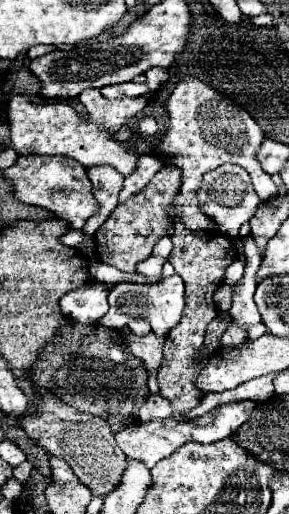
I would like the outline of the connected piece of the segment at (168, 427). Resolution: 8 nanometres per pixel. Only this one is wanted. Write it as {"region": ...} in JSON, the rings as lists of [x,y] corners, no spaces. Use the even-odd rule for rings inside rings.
{"region":[[[234,401],[234,403],[226,403],[220,405],[218,411],[206,413],[204,417],[196,417],[192,421],[176,421],[174,417],[170,419],[154,419],[148,423],[132,423],[126,425],[122,431],[116,433],[116,441],[118,447],[126,453],[128,459],[138,459],[142,463],[146,463],[146,467],[154,467],[160,459],[170,457],[178,447],[182,447],[188,441],[198,441],[198,443],[214,443],[218,439],[226,439],[230,437],[242,423],[248,421],[250,411],[254,409],[252,401]]]}

